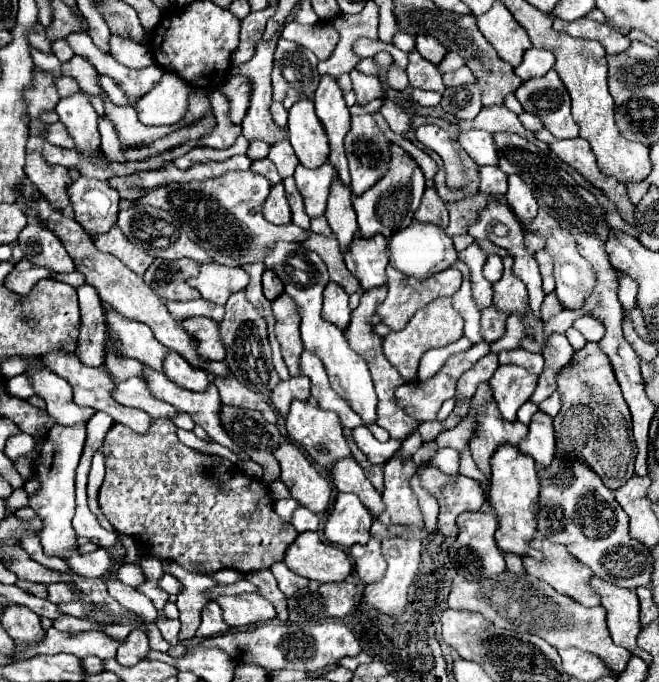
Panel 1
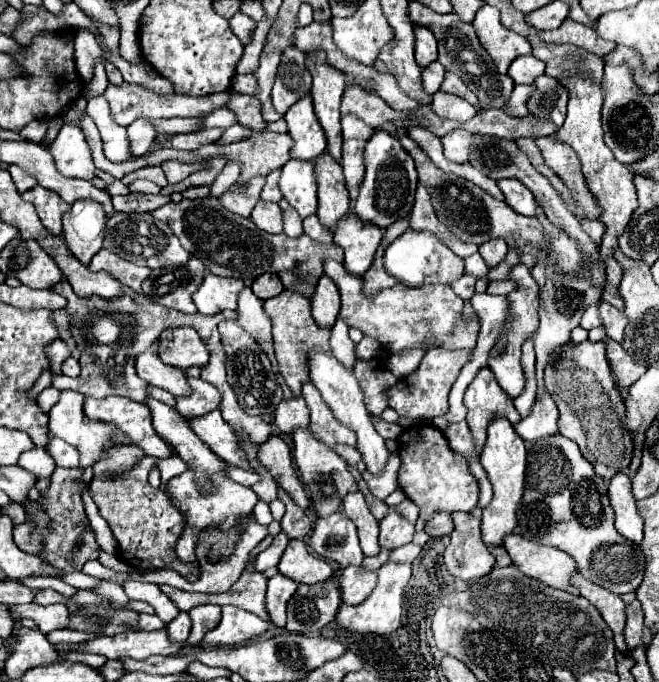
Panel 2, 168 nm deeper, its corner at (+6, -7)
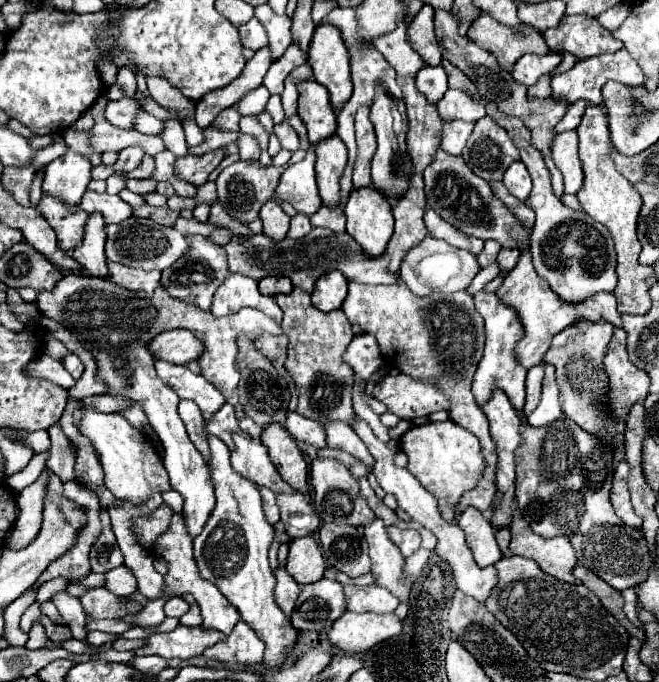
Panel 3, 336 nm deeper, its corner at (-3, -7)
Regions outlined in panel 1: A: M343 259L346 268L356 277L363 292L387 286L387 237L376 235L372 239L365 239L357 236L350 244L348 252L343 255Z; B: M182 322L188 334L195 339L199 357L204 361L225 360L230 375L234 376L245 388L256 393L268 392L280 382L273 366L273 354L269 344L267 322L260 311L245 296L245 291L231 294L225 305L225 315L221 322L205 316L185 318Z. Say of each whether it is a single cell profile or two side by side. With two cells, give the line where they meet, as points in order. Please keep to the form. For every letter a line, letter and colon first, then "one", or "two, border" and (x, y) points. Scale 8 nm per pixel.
A: one
B: two, border (219, 322), (218, 327), (224, 348), (224, 359)

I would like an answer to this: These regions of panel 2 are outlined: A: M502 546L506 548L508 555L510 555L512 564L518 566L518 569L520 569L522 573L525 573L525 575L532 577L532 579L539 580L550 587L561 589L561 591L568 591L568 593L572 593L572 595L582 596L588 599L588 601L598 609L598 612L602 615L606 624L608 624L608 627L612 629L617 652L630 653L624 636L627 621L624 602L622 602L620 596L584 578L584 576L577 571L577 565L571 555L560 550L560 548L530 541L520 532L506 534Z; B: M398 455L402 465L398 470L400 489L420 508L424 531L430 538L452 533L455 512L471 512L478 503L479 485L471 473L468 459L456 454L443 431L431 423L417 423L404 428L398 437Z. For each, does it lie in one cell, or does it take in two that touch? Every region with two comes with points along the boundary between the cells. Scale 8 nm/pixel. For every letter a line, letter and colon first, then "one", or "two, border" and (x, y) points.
A: two, border (576, 571), (570, 576), (570, 582), (577, 588), (579, 595)
B: one

